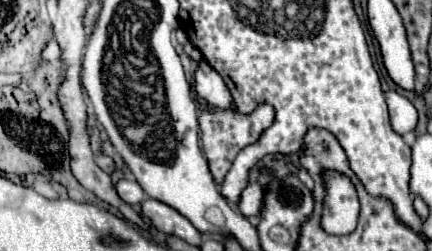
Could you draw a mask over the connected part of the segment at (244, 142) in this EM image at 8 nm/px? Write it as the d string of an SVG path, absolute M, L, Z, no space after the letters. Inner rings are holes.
M258 104L254 108L254 112L250 114L242 114L236 108L224 108L224 110L216 110L216 108L206 108L200 114L200 138L202 138L202 152L208 160L210 172L216 180L216 184L222 184L228 170L232 168L234 158L238 156L238 152L250 144L256 144L260 140L260 136L268 130L268 126L272 126L276 116L274 106L270 104Z

